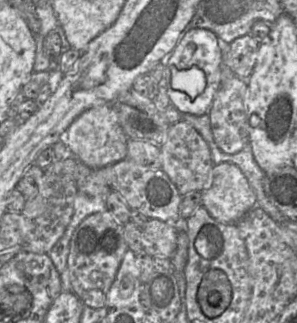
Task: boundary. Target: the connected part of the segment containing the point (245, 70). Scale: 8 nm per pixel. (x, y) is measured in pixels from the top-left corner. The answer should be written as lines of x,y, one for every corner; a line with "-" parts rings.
251,35
236,38
230,44
219,41
222,60
240,78
247,78
256,63
259,44

